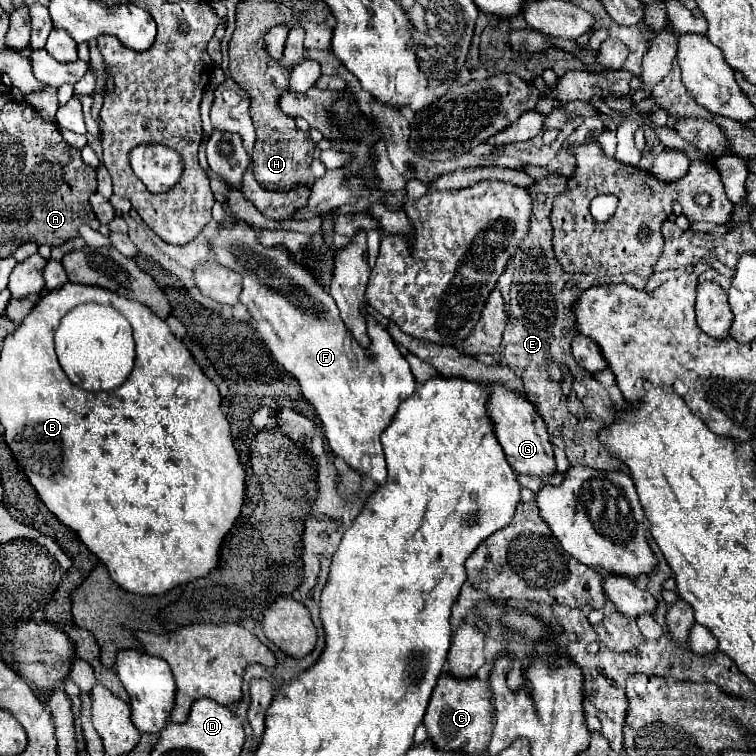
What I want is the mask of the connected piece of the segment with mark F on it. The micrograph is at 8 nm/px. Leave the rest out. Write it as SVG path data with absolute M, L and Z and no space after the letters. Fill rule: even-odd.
M235 218L231 222L227 220L217 224L215 234L209 238L209 248L221 266L243 274L239 300L251 314L255 330L265 346L281 344L269 346L269 352L273 354L273 360L281 362L281 366L285 366L285 370L301 382L301 394L315 408L333 454L341 456L359 474L371 476L377 484L383 484L387 470L379 436L391 424L399 404L415 392L415 378L409 364L397 350L389 332L371 314L363 314L371 338L371 344L363 348L343 324L335 300L325 288L321 288L315 272L301 266L301 262L297 262L285 246L261 246L259 236L261 230ZM243 252L259 252L265 260L269 260L275 274L281 274L281 282L265 282L253 276L239 262ZM285 282L291 286L285 286ZM345 338L349 348L345 346Z

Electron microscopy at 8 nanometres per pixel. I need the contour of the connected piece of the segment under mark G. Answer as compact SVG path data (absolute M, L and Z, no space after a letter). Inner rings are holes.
M487 384L489 388L489 400L487 400L487 416L493 422L495 436L507 456L509 466L519 474L529 476L549 476L555 472L555 460L553 460L553 446L547 436L547 426L543 418L539 416L537 408L519 392L509 390L503 384Z

